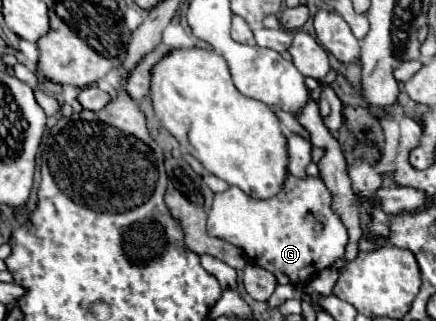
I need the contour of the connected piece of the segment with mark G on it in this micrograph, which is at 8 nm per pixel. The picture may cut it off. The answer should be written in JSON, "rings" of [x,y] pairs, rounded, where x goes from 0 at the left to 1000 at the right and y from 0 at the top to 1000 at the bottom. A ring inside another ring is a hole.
{"rings":[[[663,542],[644,598],[617,623],[585,623],[530,579],[521,598],[493,604],[489,648],[475,685],[475,723],[489,741],[539,760],[562,798],[626,847],[640,885],[704,885],[722,854],[778,810],[796,766],[796,717],[778,673],[759,654],[759,598],[736,555],[677,555]],[[718,667],[741,692],[736,723],[700,704],[700,673]]]}

